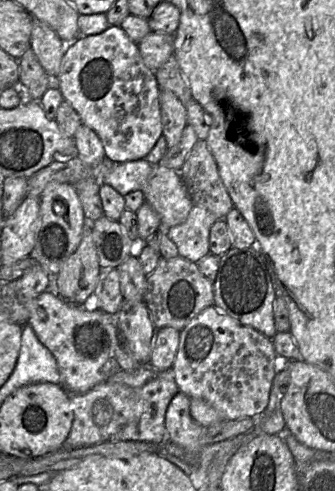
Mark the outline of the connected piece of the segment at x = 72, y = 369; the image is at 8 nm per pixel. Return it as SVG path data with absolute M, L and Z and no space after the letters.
M47 290L29 303L28 324L54 356L60 376L59 384L69 394L86 393L121 369L114 357L118 340L115 315L96 307L84 308L82 304L71 304Z

